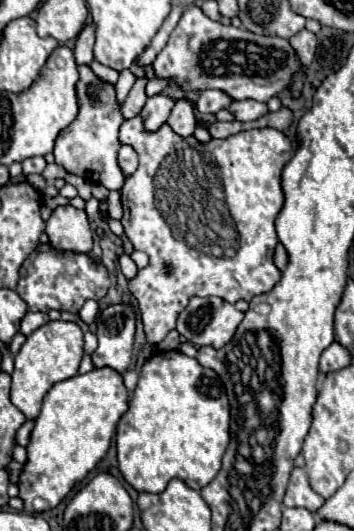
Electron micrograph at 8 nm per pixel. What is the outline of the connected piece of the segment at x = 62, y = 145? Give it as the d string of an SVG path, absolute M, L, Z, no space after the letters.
M78 66L78 72L80 78L76 84L76 96L80 100L80 114L66 130L60 132L56 140L56 164L64 166L64 170L70 174L80 174L80 170L88 170L92 182L100 182L108 190L120 190L120 186L124 184L124 174L116 158L120 150L118 130L124 122L124 116L120 104L116 102L116 90L112 84L102 82L90 66Z

